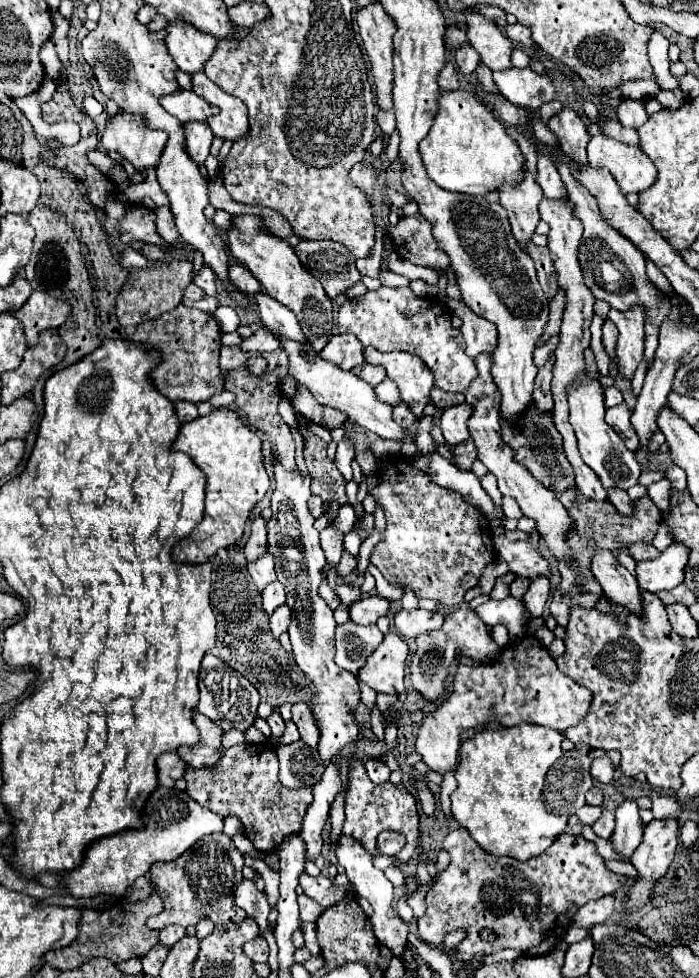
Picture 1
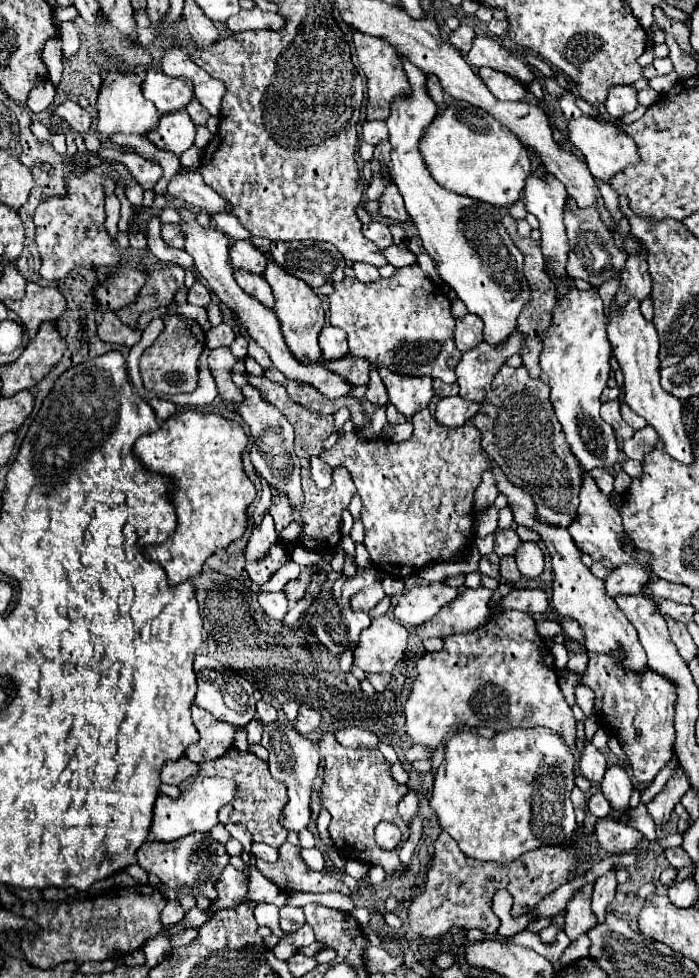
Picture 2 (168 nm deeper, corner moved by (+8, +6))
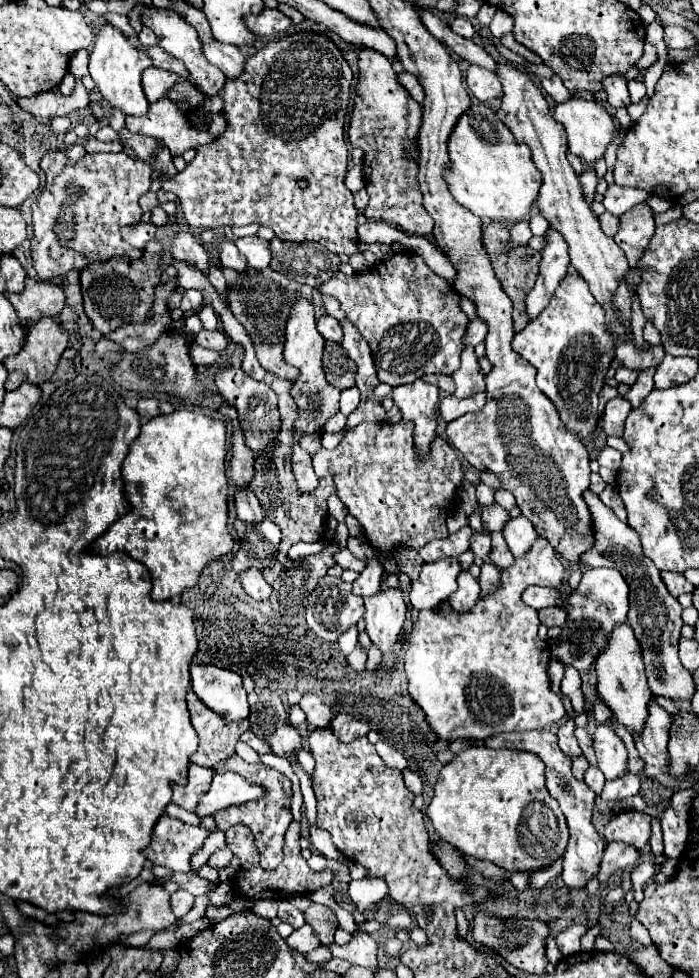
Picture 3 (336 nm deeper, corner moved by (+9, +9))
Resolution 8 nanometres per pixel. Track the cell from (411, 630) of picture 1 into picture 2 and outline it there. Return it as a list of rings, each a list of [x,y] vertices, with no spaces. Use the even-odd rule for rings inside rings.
[[[442,583],[430,587],[416,587],[400,597],[394,607],[394,617],[404,625],[422,625],[430,621],[446,603],[456,597],[456,589]]]

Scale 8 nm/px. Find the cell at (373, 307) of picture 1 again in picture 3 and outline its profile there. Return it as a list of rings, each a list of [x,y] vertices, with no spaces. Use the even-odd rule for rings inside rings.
[[[397,252],[389,260],[381,260],[371,266],[367,272],[357,272],[345,278],[345,274],[333,276],[329,282],[321,284],[321,294],[335,296],[341,302],[347,318],[357,326],[361,336],[369,342],[373,362],[377,368],[379,382],[389,384],[391,388],[413,382],[425,374],[453,374],[459,366],[459,354],[463,350],[461,338],[465,336],[469,318],[463,314],[459,302],[461,296],[455,292],[453,284],[437,276],[421,256],[413,252]]]

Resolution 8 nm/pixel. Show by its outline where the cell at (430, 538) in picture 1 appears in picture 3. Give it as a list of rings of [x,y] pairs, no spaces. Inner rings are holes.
[[[363,422],[351,428],[337,448],[321,448],[313,456],[313,468],[319,478],[333,478],[337,496],[349,514],[359,520],[369,544],[379,552],[393,554],[405,538],[413,550],[419,550],[433,538],[449,536],[445,518],[463,482],[461,460],[441,438],[435,438],[429,456],[417,458],[413,422]]]

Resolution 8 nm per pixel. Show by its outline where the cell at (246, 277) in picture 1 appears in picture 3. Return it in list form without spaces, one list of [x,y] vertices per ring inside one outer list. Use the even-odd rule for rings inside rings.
[[[249,236],[249,238],[237,238],[235,246],[239,252],[247,258],[247,266],[255,270],[263,270],[271,262],[271,250],[269,242],[261,240],[259,236]]]

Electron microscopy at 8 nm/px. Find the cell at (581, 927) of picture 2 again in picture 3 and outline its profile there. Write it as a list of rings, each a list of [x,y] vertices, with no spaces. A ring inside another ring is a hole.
[[[529,730],[525,734],[517,734],[517,732],[509,732],[509,734],[495,734],[493,738],[487,738],[483,742],[487,748],[511,748],[511,750],[529,750],[533,754],[537,754],[543,764],[545,764],[545,788],[547,792],[559,802],[561,812],[565,814],[567,826],[569,826],[569,846],[563,854],[563,872],[561,878],[569,888],[577,888],[577,886],[585,886],[589,878],[593,878],[599,872],[599,864],[601,864],[601,854],[603,854],[603,840],[597,834],[595,826],[591,824],[591,812],[593,812],[593,802],[595,802],[595,792],[585,786],[585,782],[577,780],[571,774],[571,758],[561,752],[561,748],[557,746],[557,736],[549,730]]]

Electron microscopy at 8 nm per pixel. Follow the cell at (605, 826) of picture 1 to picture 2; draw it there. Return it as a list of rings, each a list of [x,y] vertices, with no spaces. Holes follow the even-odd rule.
[[[602,817],[596,819],[594,823],[594,833],[598,837],[598,843],[602,849],[606,849],[608,853],[624,853],[630,851],[634,847],[638,847],[638,843],[642,841],[642,833],[626,827],[624,823],[610,819],[610,817]]]

